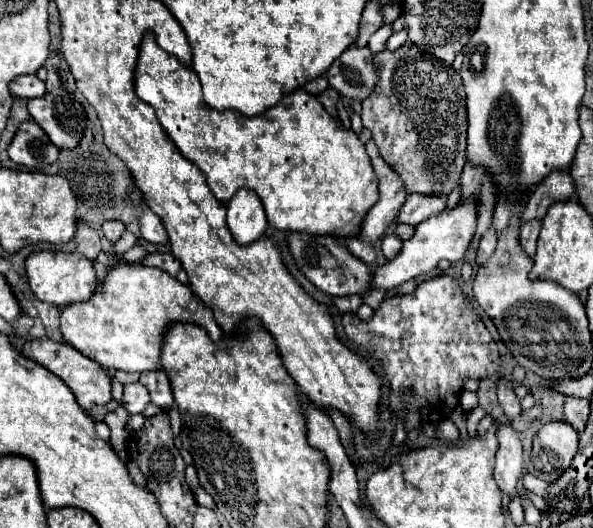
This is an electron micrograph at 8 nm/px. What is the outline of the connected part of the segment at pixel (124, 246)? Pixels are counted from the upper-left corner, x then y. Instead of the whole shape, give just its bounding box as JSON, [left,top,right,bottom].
[114,230,138,252]

